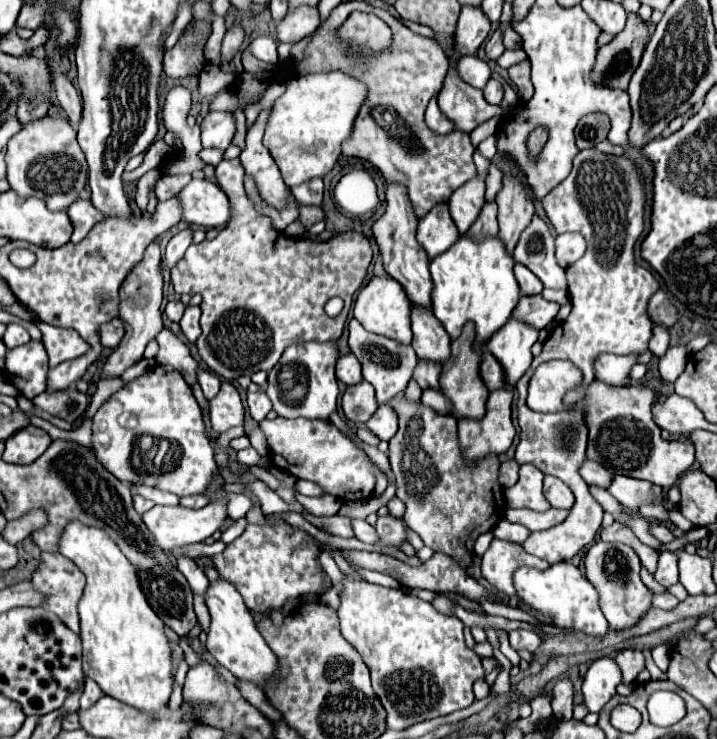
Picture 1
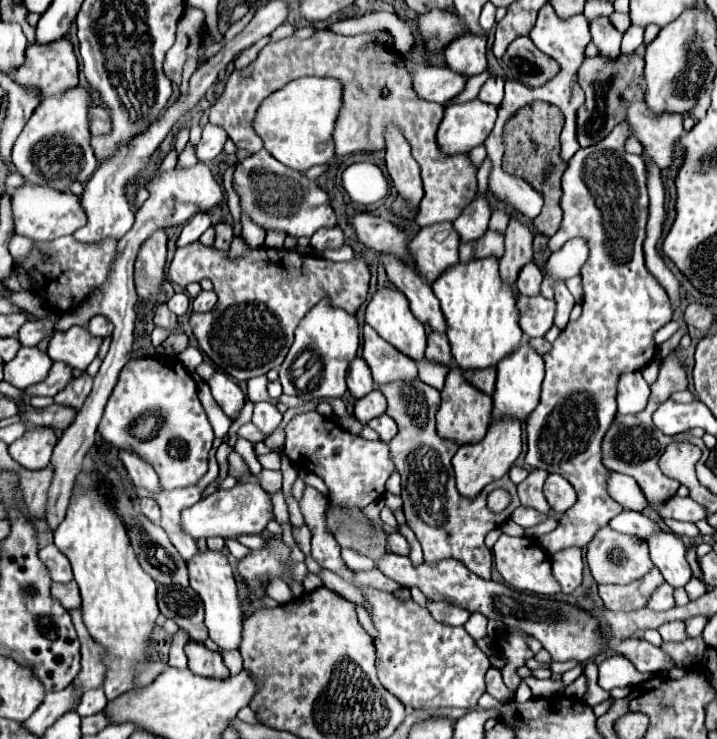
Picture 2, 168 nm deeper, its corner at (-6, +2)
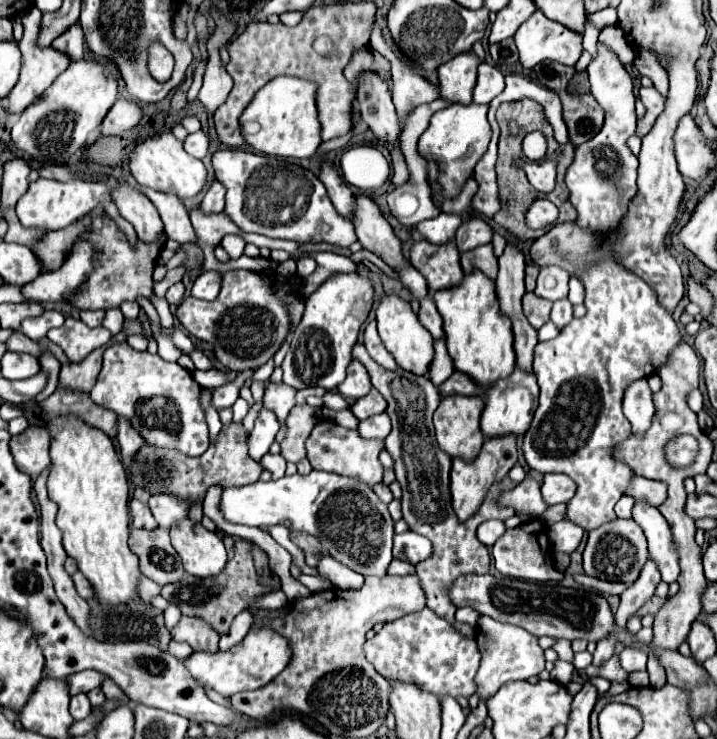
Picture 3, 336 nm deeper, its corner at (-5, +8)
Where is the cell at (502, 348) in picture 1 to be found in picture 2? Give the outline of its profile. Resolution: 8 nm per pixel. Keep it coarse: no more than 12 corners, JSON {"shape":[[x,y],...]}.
{"shape":[[522,341],[498,369],[492,415],[526,419],[538,405],[542,355]]}

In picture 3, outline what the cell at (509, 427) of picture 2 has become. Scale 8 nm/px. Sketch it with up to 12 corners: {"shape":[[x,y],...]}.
{"shape":[[513,435],[485,439],[471,463],[453,459],[449,491],[461,523],[515,463]]}

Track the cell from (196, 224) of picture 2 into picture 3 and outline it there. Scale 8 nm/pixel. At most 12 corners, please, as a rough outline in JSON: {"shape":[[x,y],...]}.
{"shape":[[213,181],[201,207],[205,213],[221,213],[225,187]]}

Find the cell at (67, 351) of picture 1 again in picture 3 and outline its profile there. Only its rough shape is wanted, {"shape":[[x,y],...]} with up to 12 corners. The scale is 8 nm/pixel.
{"shape":[[69,317],[47,337],[69,361],[85,359],[113,335]]}

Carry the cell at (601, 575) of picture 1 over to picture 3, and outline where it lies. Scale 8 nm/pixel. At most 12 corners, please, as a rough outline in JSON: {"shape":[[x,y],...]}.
{"shape":[[633,519],[587,533],[583,569],[631,585],[649,557]]}

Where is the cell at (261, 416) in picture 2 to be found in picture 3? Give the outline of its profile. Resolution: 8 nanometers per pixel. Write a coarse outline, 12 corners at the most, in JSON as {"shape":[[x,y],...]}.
{"shape":[[263,409],[249,435],[249,457],[259,461],[279,423]]}

